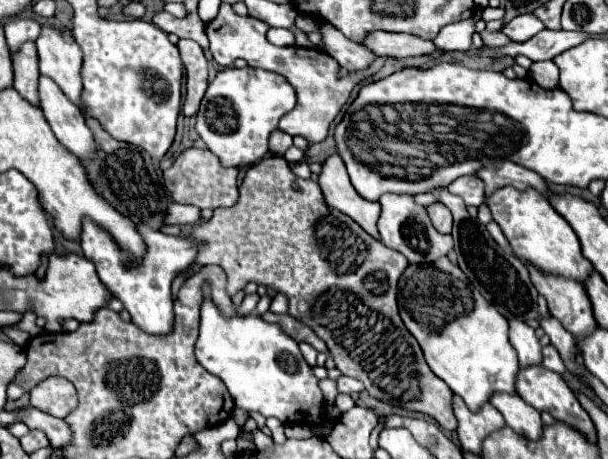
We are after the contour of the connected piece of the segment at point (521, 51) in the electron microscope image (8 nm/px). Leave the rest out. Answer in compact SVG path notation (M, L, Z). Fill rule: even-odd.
M543 29L539 31L535 37L527 39L525 43L509 43L505 47L499 49L489 49L489 51L481 51L481 55L489 55L489 57L497 57L497 55L525 55L531 61L543 61L543 59L553 59L559 53L563 53L565 49L571 49L579 43L583 43L587 37L585 31L549 31Z

